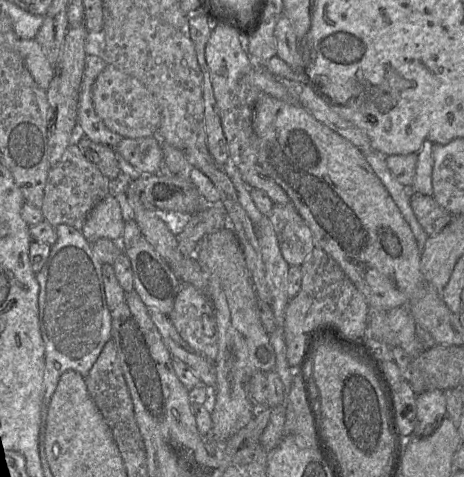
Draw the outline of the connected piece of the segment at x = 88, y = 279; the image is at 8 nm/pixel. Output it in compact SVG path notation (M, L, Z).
M67 224L56 228L57 241L36 279L39 283L39 328L45 347L44 396L41 419L43 435L52 396L60 376L68 370L86 378L111 337L111 311L108 308L103 263L80 230Z

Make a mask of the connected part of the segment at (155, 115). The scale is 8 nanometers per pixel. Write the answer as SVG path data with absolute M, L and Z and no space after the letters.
M108 64L97 76L92 87L92 101L97 115L107 128L123 138L157 136L162 120L162 107L157 97L138 79L113 65Z

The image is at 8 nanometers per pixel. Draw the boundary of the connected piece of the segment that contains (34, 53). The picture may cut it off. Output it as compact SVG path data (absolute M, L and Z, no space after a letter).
M20 38L19 49L25 66L36 84L47 91L55 75L55 66L48 61L41 45L35 38Z

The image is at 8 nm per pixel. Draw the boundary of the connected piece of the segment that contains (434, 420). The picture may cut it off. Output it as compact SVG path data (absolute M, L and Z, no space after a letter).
M435 389L416 395L416 425L413 436L432 434L441 423L441 416L446 414L445 391Z

